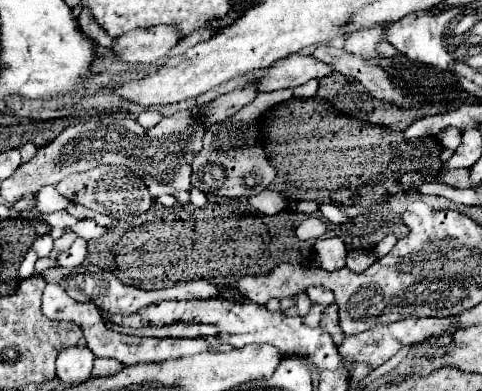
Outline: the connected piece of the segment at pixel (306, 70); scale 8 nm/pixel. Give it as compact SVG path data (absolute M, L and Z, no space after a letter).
M293 54L281 62L277 62L269 74L259 78L259 90L271 92L279 88L297 88L311 78L325 78L331 72L335 72L333 64L325 64L313 56L305 54Z

